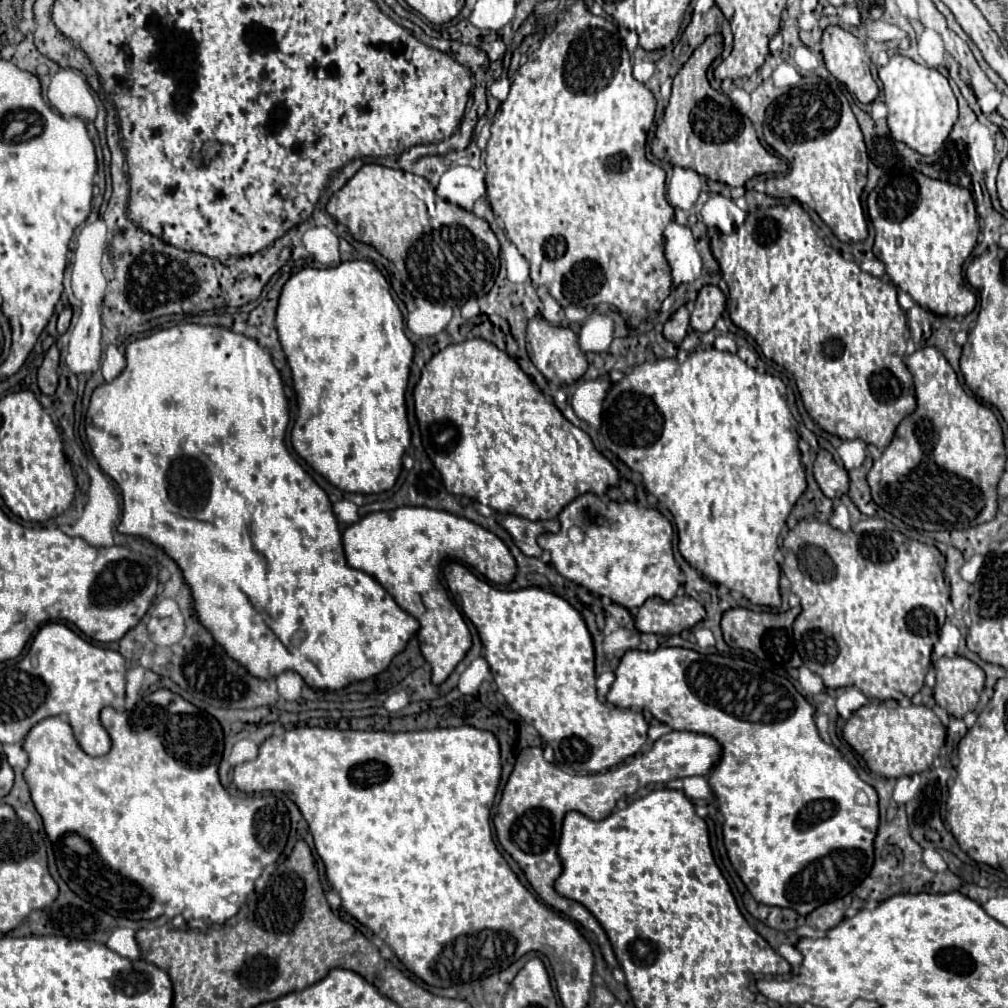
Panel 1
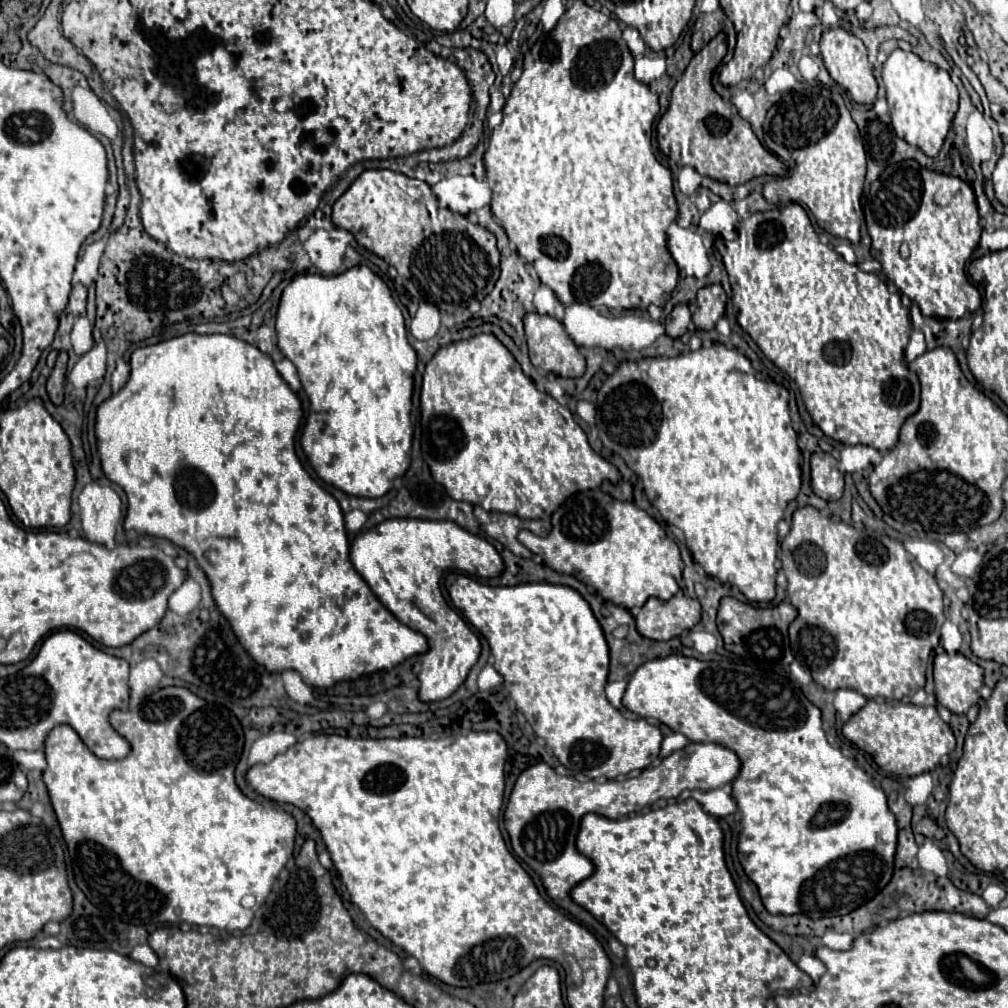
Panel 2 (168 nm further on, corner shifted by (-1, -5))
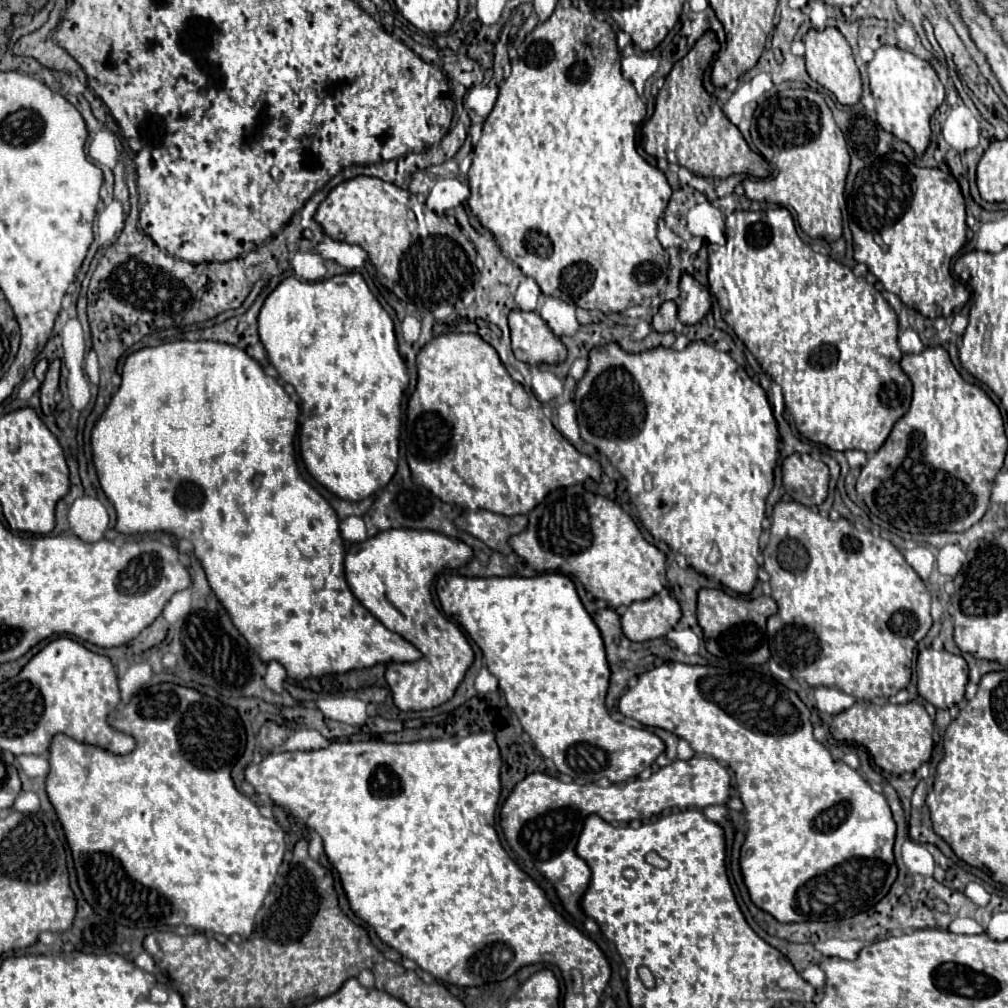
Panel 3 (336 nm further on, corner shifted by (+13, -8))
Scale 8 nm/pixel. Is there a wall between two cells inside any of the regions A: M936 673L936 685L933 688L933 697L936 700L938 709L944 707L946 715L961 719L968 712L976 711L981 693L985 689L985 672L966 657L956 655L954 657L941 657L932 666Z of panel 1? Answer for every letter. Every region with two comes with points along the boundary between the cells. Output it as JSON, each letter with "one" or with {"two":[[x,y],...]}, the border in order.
{"A":"one"}

